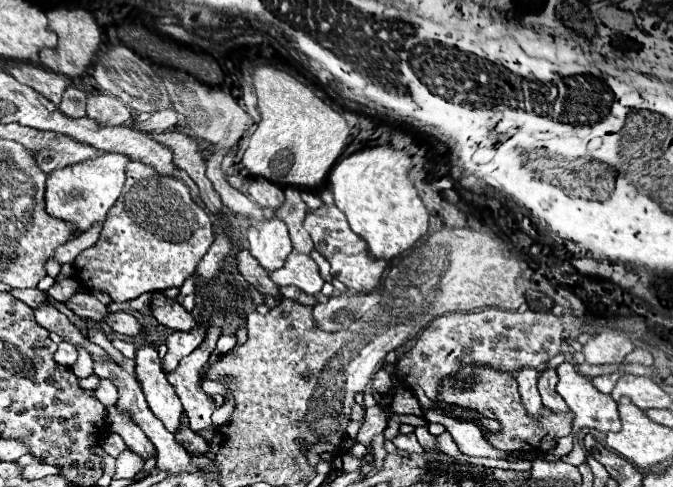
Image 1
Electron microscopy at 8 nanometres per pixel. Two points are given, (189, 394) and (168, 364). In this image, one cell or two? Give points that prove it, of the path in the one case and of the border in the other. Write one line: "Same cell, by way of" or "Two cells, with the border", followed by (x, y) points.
Two cells, with the border (167, 373), (175, 370), (182, 358), (189, 356), (205, 341), (207, 327)

